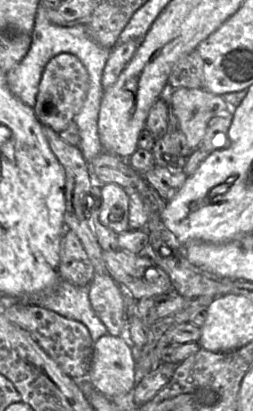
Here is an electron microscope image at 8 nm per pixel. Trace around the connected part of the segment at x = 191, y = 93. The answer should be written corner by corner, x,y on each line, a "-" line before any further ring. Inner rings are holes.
175,88
171,106
177,118
178,128
193,150
200,146
208,122
213,117
224,111
229,111
232,115
235,112
235,108
221,96
205,89

